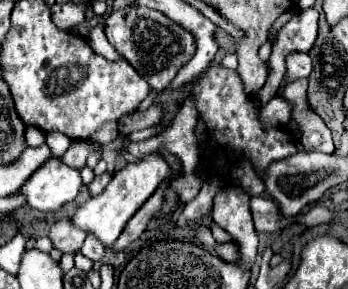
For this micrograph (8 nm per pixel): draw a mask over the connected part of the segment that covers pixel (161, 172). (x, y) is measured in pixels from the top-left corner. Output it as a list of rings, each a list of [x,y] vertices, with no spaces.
[[[150,152],[140,156],[136,162],[130,162],[124,166],[124,170],[118,170],[112,178],[112,182],[102,190],[102,194],[92,196],[84,206],[78,208],[76,216],[72,218],[72,222],[86,230],[92,232],[100,238],[100,242],[104,246],[110,246],[116,242],[116,238],[120,236],[120,232],[124,230],[126,222],[136,214],[136,210],[154,194],[156,186],[170,176],[170,166],[164,160],[164,156],[160,152]]]

